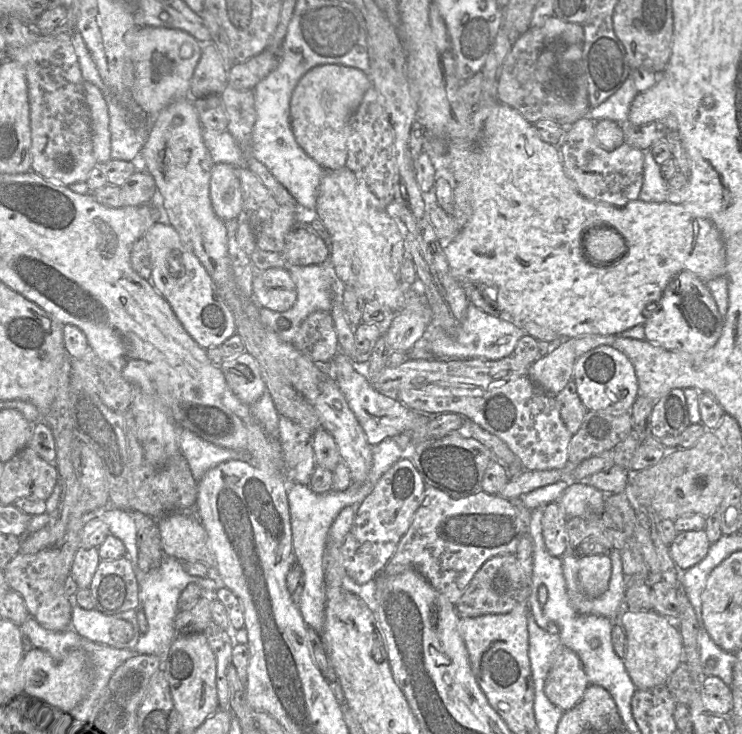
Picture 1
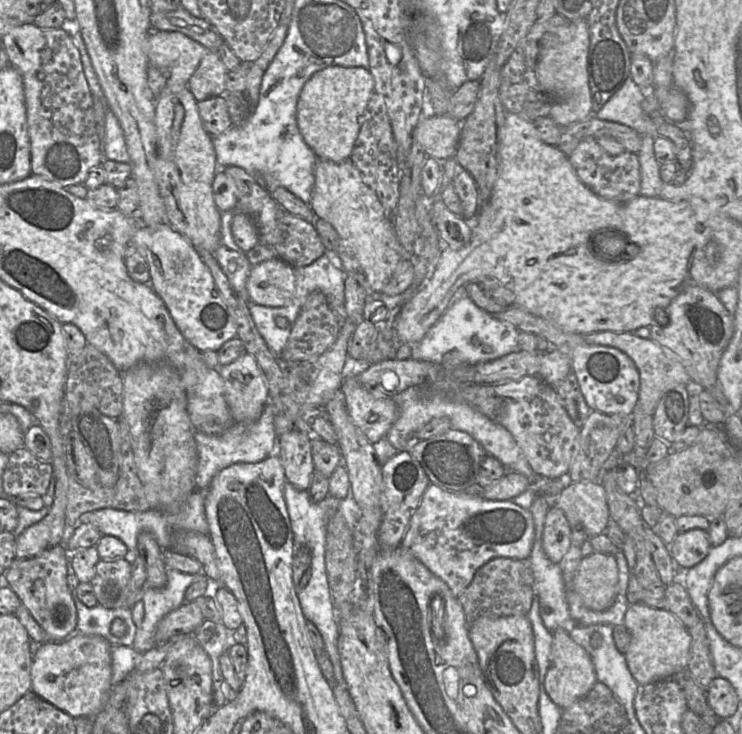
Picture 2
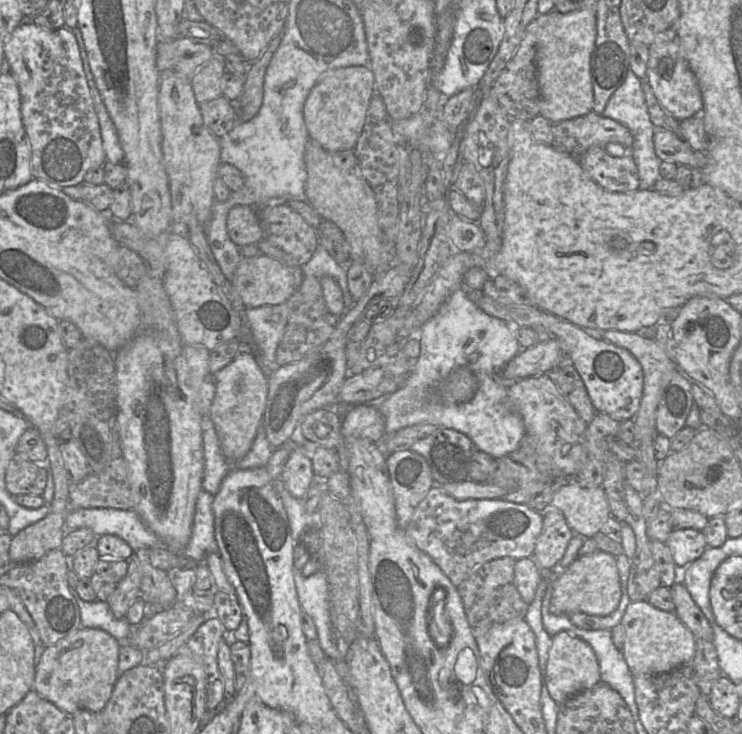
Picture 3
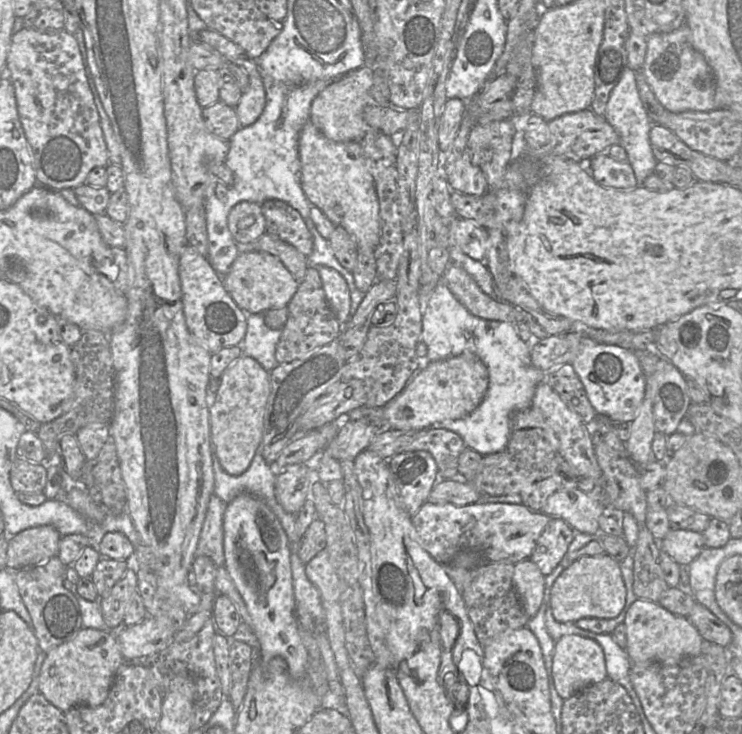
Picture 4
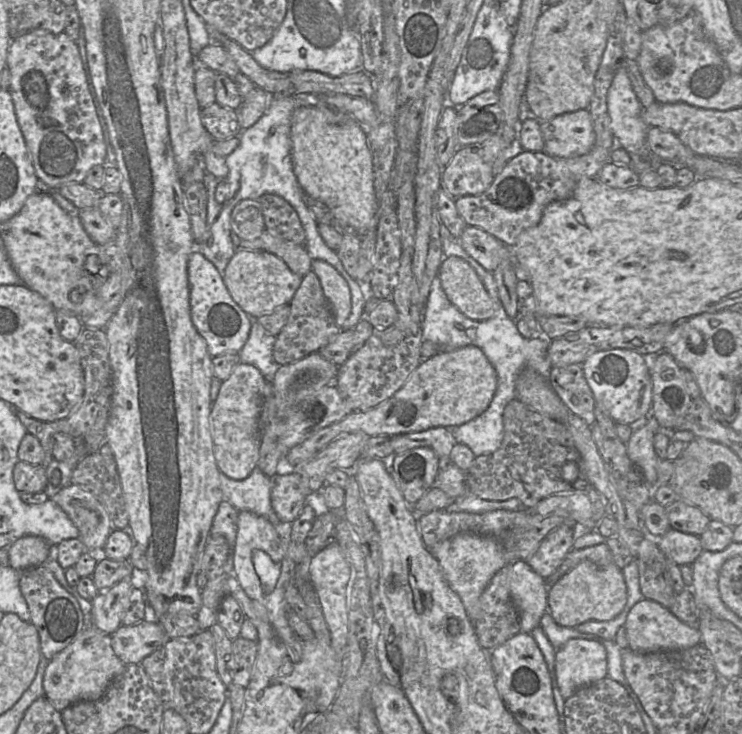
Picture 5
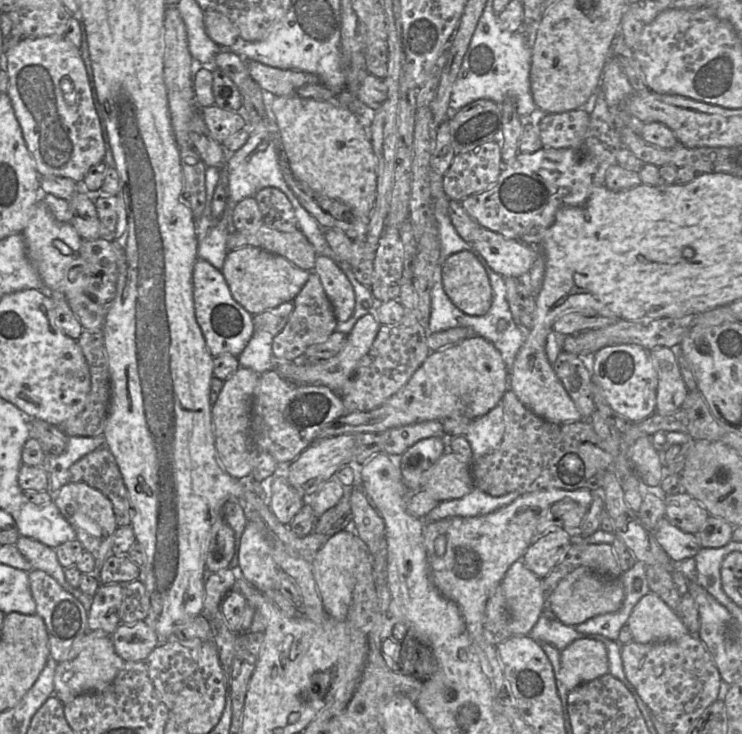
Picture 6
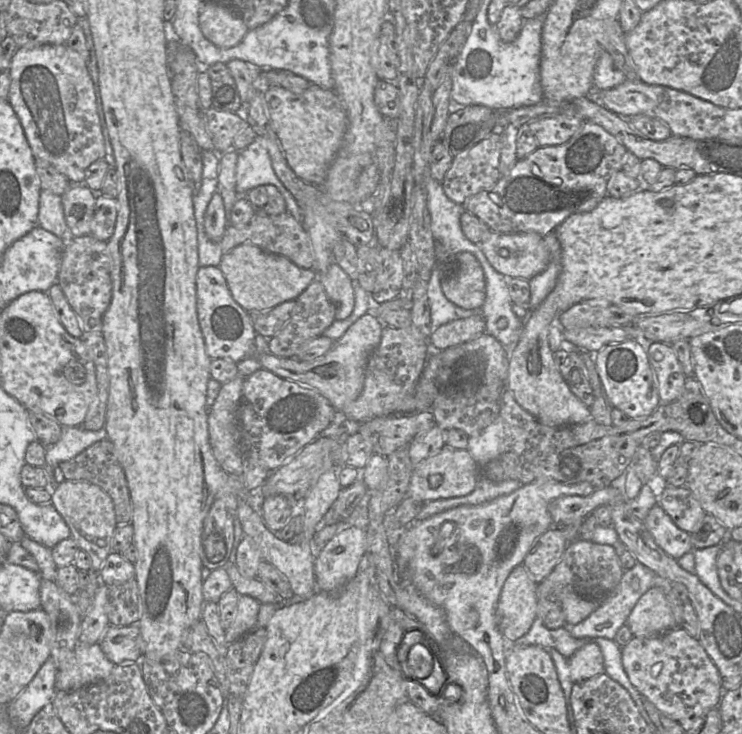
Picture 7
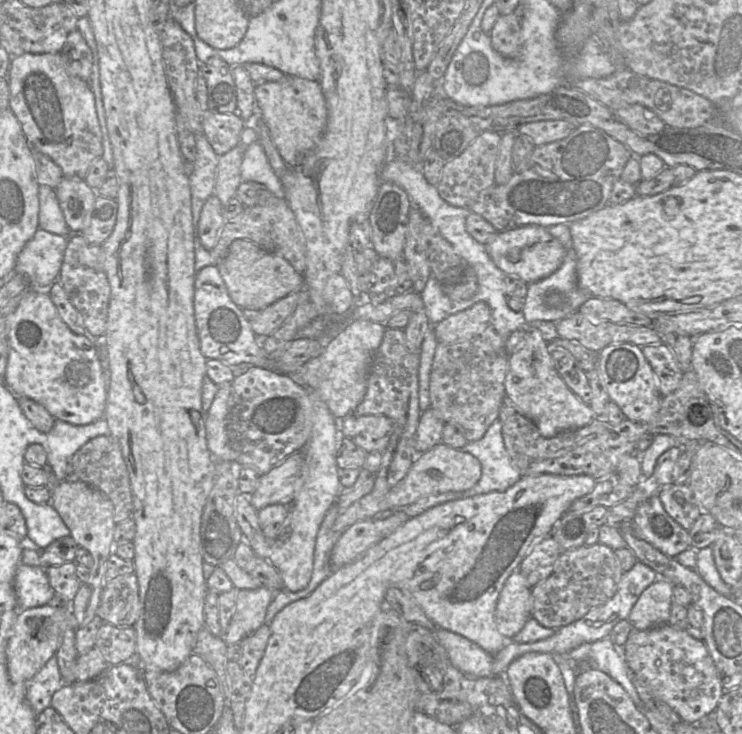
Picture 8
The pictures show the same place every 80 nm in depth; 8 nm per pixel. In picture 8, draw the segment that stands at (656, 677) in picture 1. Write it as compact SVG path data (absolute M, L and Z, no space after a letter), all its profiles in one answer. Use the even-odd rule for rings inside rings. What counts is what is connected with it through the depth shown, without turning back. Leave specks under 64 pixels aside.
M658 578L639 597L628 617L635 630L643 631L668 622L674 584Z

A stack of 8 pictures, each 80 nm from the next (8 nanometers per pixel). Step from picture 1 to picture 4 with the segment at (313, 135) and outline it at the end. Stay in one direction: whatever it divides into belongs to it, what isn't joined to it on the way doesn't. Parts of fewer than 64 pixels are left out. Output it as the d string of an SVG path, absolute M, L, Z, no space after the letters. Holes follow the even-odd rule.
M365 66L352 70L328 84L313 100L310 121L329 139L338 142L361 142L369 125L364 120L364 108L368 104L377 104L371 96L373 85L373 67Z

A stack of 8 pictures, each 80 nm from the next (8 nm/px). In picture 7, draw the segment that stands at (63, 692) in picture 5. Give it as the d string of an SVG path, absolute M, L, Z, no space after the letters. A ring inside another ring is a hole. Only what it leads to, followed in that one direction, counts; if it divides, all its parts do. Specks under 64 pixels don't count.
M99 643L79 644L68 664L57 671L56 691L68 692L97 683L107 678L115 666Z

